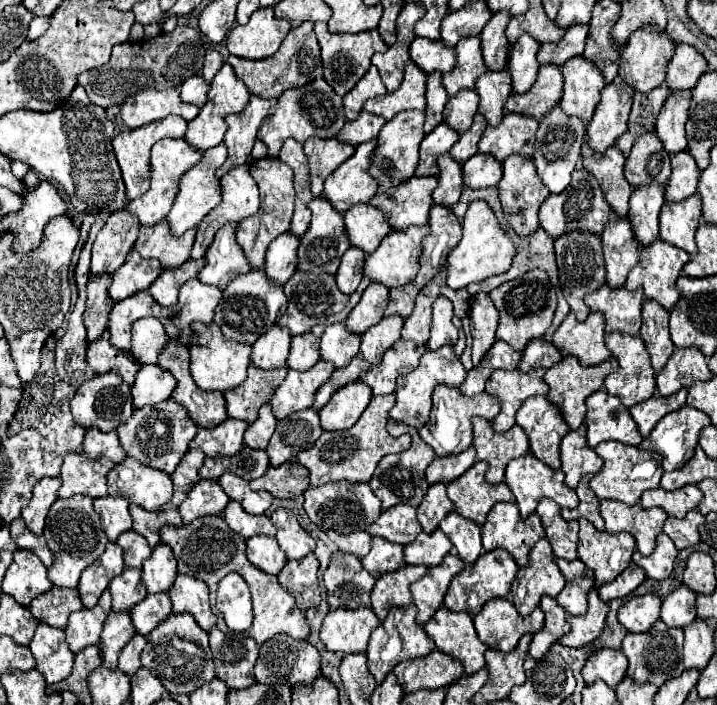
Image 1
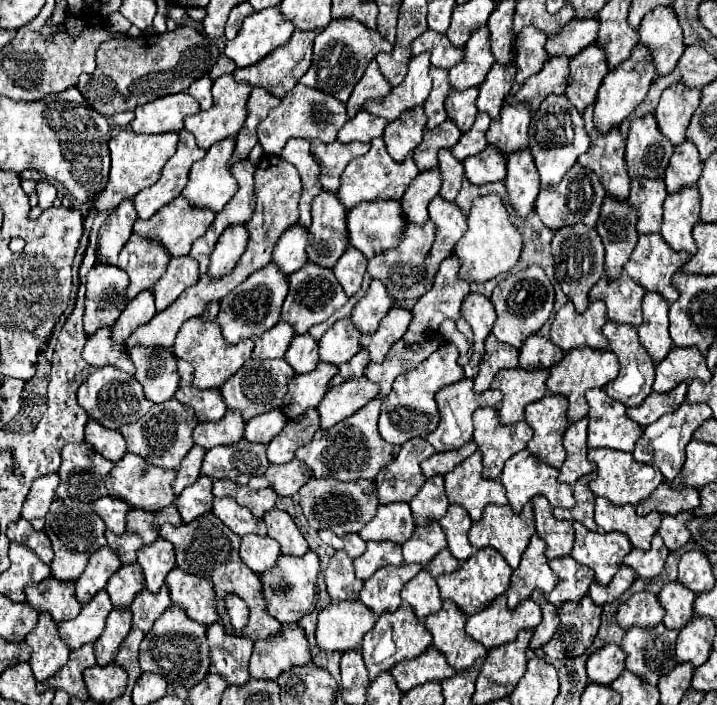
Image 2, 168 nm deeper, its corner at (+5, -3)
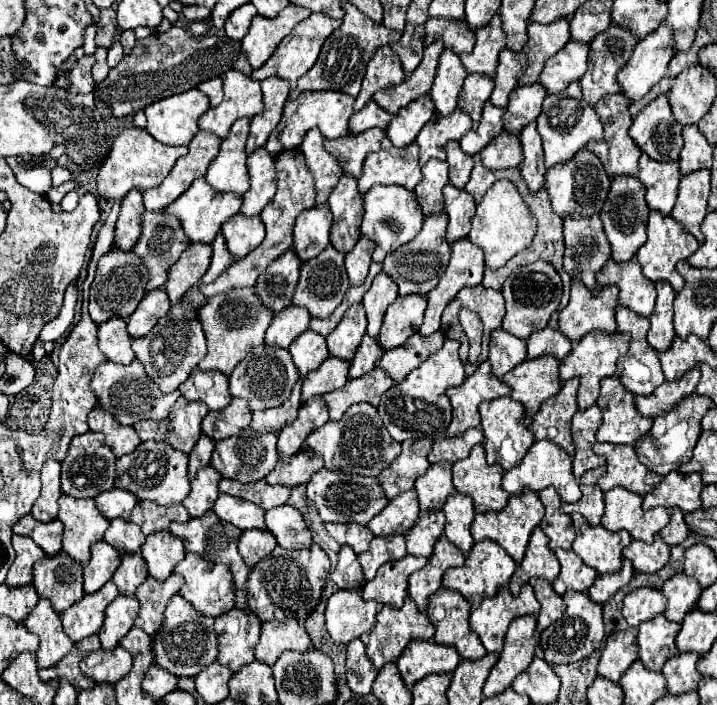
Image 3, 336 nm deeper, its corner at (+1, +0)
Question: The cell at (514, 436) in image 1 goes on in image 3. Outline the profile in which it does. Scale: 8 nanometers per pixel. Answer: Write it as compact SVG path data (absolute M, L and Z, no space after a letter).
M498 397L494 401L480 403L480 415L488 463L500 463L504 471L516 467L534 443L534 433L530 431L530 419L524 415L524 405L512 397Z

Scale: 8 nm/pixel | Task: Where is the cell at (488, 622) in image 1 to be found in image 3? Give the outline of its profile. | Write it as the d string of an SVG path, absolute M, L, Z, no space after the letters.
M526 583L518 597L510 593L508 587L500 587L490 599L484 599L478 609L470 615L470 627L478 633L482 645L488 653L502 651L502 641L508 625L522 615L536 615L540 603L534 597L532 587Z

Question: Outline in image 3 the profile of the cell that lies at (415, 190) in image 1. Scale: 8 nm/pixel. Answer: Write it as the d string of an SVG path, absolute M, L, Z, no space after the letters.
M428 161L422 167L422 181L416 185L418 203L424 215L440 213L444 209L442 187L448 183L448 163L446 161Z

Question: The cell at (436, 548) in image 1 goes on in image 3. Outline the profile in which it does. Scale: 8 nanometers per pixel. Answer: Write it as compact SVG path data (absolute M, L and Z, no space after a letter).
M440 509L420 511L416 525L406 535L408 553L430 557L434 551L434 543L442 535L442 529L444 529L444 513Z

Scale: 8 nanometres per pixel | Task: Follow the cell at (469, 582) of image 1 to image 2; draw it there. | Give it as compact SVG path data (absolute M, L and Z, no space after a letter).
M482 548L476 554L472 554L456 572L442 574L438 578L438 588L444 600L452 600L464 614L470 616L484 610L494 598L506 594L510 586L510 576L512 576L512 568L504 562L502 554L492 548Z

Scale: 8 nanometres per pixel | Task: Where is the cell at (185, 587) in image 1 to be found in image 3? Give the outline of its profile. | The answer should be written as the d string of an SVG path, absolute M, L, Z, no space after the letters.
M188 553L186 559L176 565L174 573L180 573L186 579L180 595L202 615L218 617L234 609L236 589L232 587L232 573L228 573L228 565L212 565L200 555Z

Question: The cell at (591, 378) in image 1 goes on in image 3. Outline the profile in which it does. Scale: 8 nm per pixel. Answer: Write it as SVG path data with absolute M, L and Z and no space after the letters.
M594 331L594 333L588 333L584 335L576 345L574 349L570 351L570 355L562 361L560 365L560 377L562 381L568 381L572 377L578 377L580 379L580 389L578 389L578 409L584 411L588 407L592 407L598 399L598 393L600 393L600 381L604 377L610 377L616 373L616 363L618 363L618 357L622 357L626 351L628 351L628 335L626 333L606 333L606 331Z

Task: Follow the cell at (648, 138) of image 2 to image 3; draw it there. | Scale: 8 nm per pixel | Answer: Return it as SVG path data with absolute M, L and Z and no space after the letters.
M658 95L648 103L630 127L630 137L654 161L678 161L682 151L682 125L672 119L668 95Z

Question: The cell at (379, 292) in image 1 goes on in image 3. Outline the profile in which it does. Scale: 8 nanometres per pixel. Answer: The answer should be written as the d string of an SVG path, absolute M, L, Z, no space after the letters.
M380 271L374 277L372 287L366 291L366 295L362 299L366 317L368 317L368 335L370 337L376 337L380 333L384 313L386 313L388 305L394 303L396 297L398 297L398 287L396 287L394 279L390 275L386 275L384 271Z

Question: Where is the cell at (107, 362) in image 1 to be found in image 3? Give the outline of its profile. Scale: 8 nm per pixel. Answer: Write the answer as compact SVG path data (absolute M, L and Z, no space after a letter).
M110 319L100 323L100 351L114 363L128 365L134 359L132 351L132 337L126 331L124 319Z

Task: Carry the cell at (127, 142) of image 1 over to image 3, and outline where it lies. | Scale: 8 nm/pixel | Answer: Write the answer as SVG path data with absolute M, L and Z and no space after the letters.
M130 127L124 129L112 143L112 149L108 157L104 159L100 173L98 173L98 193L106 199L122 199L130 189L146 191L150 187L156 187L164 181L164 177L174 167L176 159L186 155L188 147L170 147L156 141L148 131Z

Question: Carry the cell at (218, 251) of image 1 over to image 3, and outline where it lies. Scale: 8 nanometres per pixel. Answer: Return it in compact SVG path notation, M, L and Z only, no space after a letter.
M232 215L232 219L228 219L222 225L222 235L226 239L228 251L236 259L242 259L264 241L266 233L264 233L264 223L260 217Z

